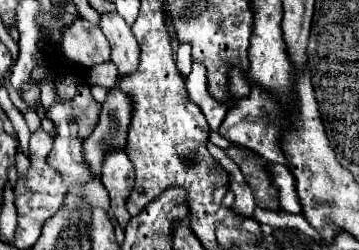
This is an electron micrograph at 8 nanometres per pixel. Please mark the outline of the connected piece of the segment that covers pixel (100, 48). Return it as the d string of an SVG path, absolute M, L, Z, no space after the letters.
M81 17L69 29L65 29L59 47L67 59L77 61L85 67L105 63L109 61L109 55L111 55L111 49L103 31Z

